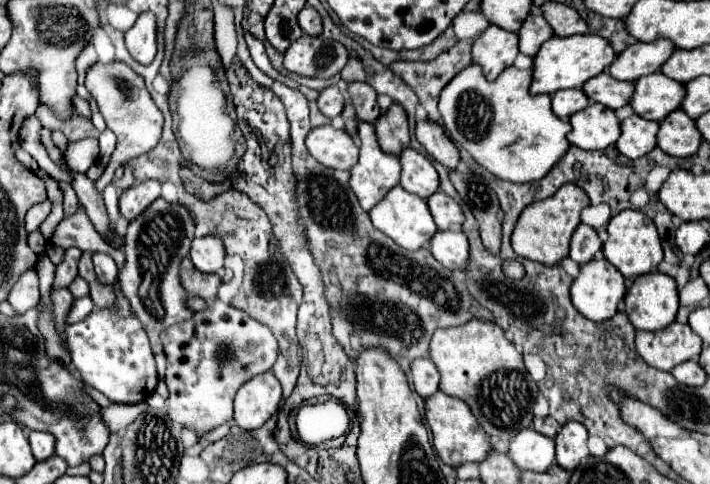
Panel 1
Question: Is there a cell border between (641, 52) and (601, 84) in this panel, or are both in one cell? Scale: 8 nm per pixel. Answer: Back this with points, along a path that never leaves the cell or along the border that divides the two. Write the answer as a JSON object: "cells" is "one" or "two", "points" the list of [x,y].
{"cells":"two","points":[[608,71],[610,72],[610,75],[612,75],[612,77],[614,77],[614,79],[617,79],[618,81],[634,82]]}

